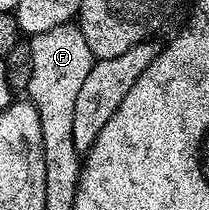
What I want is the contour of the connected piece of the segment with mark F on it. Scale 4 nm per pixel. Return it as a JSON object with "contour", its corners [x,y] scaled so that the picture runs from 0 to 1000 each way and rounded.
{"contour":[[[344,105],[292,114],[249,143],[215,148],[206,162],[148,176],[134,205],[153,238],[153,357],[124,457],[177,510],[177,543],[191,548],[211,743],[258,743],[258,724],[335,724],[335,743],[349,743],[349,733],[368,729],[344,657],[354,500],[392,400],[455,305],[450,267],[402,190],[397,152]]]}

